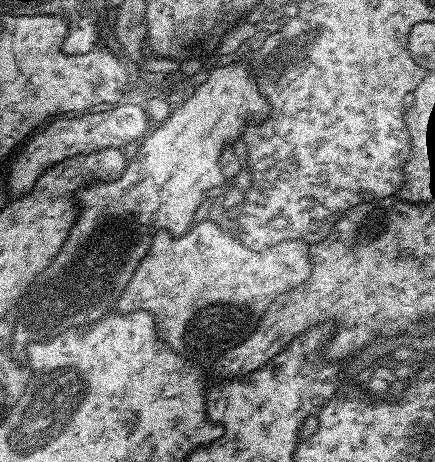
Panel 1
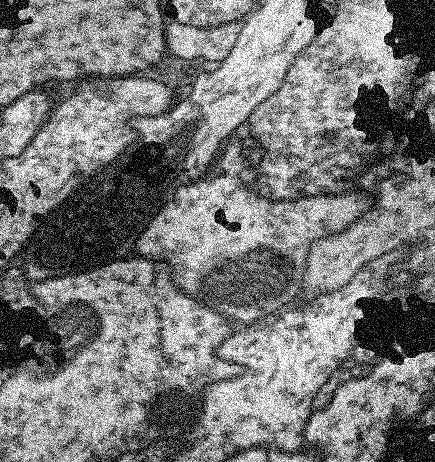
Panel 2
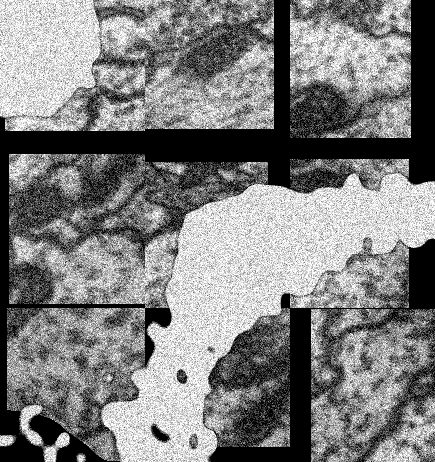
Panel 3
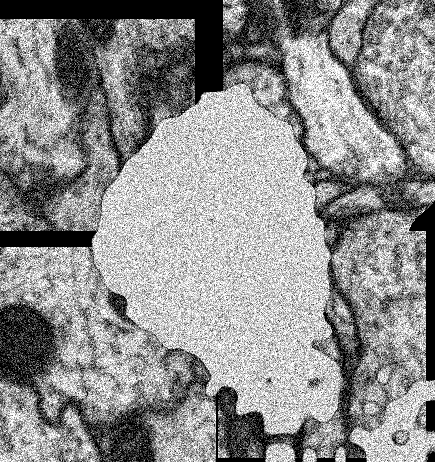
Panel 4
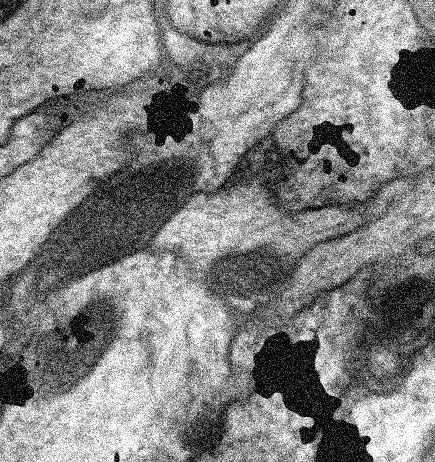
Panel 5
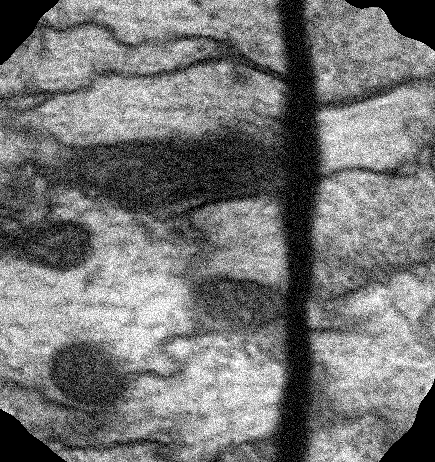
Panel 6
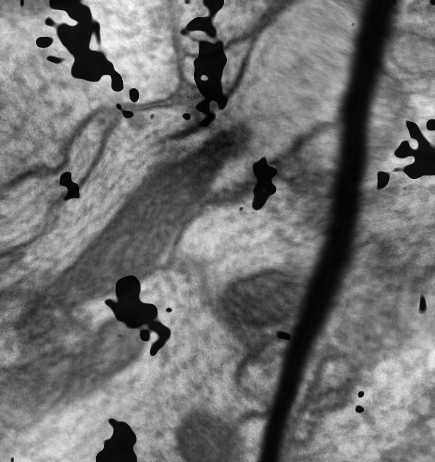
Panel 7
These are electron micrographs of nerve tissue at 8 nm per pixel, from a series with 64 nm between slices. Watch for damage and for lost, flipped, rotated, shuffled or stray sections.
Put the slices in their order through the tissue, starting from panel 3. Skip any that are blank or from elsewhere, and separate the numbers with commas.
3, 1, 5, 2, 7, 6, 4

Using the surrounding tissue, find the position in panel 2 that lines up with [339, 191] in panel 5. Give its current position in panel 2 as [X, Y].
[310, 181]

